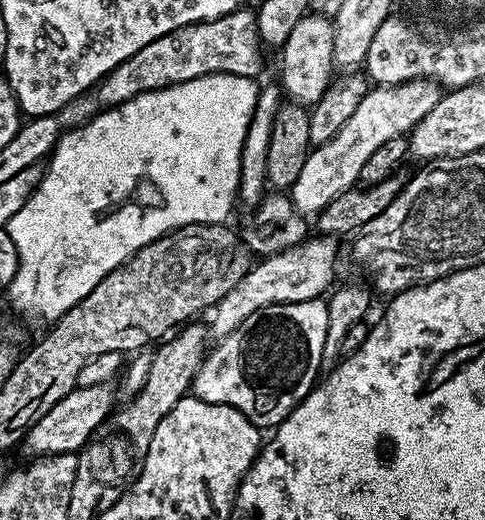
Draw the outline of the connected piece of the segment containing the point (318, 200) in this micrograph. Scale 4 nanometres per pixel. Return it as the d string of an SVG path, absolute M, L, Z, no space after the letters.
M422 78L397 85L374 86L366 90L354 114L347 119L347 123L327 143L310 148L307 163L303 163L303 171L299 171L299 179L295 179L293 188L287 193L287 196L293 200L293 206L297 208L298 213L316 215L327 207L327 203L331 203L331 199L337 198L339 194L345 193L349 188L354 188L360 180L363 166L372 152L377 151L383 144L398 140L412 132L414 126L426 117L428 111L435 107L442 95L442 86L436 80Z

